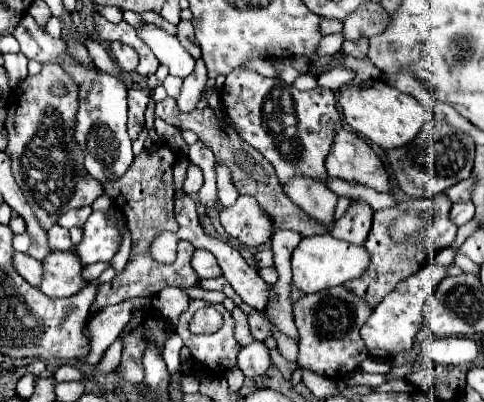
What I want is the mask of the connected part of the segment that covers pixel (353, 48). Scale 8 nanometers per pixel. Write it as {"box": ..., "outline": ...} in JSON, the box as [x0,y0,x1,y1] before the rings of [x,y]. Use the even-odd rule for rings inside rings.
{"box":[343,38,369,58],"outline":[[[361,38],[359,42],[347,42],[347,40],[343,42],[343,52],[349,56],[355,56],[355,58],[365,58],[367,48],[369,48],[369,42],[365,38]]]}

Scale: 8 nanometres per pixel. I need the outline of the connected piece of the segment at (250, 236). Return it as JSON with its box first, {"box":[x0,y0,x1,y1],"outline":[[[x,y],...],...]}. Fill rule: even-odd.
{"box":[221,196,273,246],"outline":[[[239,196],[231,208],[221,206],[221,224],[231,238],[247,246],[265,244],[273,236],[271,220],[263,214],[253,196]]]}

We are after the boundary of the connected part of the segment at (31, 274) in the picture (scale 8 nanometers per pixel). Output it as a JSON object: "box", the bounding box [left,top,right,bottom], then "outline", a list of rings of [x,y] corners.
{"box":[13,252,41,286],"outline":[[[13,252],[13,266],[15,266],[15,270],[19,270],[19,274],[31,286],[39,286],[39,282],[41,282],[41,264],[35,258],[31,258],[23,252]]]}

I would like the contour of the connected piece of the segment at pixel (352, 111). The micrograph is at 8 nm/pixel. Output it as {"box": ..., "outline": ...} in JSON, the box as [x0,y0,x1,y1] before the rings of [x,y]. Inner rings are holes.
{"box":[339,82,433,150],"outline":[[[371,82],[343,90],[339,94],[339,106],[347,124],[361,136],[379,144],[383,150],[405,146],[409,140],[415,138],[419,128],[433,116],[427,108],[423,108],[419,100],[415,100],[409,94],[401,94],[399,90],[383,82]]]}

